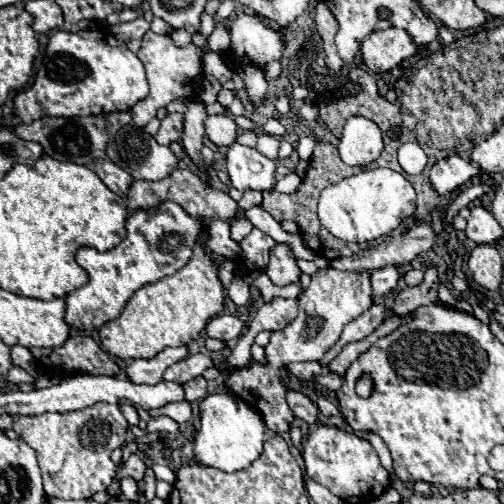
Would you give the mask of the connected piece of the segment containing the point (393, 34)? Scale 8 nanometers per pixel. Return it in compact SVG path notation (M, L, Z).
M385 29L371 33L361 43L361 53L365 65L375 73L385 73L399 65L401 61L415 55L417 45L405 29Z

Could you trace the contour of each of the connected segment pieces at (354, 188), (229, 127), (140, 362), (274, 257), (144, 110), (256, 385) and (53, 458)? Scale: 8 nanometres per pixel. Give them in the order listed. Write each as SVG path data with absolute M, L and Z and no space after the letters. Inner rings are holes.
M367 169L359 175L347 177L337 185L331 185L321 191L319 207L317 207L321 225L327 227L335 237L343 241L357 241L367 243L373 239L379 239L383 235L389 235L393 229L401 225L403 219L411 217L415 213L415 189L413 185L391 169ZM363 211L371 213L367 217L367 223L361 223ZM347 235L351 239L347 239Z
M213 115L213 117L207 117L205 121L205 133L217 147L225 147L235 143L237 125L227 115Z
M167 347L159 355L151 359L133 359L127 365L127 375L133 383L145 383L145 385L157 385L163 379L163 373L173 363L185 359L189 355L187 347Z
M277 243L271 249L271 255L269 255L269 263L267 263L265 273L269 275L269 279L275 285L281 285L281 287L283 285L289 285L291 281L299 281L301 269L297 267L295 255L293 255L293 251L291 251L289 245Z
M147 31L137 57L143 61L149 81L149 95L129 109L137 127L145 127L155 117L159 107L167 107L179 97L191 99L195 93L199 93L199 85L203 81L203 51L197 45L191 43L187 47L179 47L169 35L157 35L153 31Z
M333 267L317 271L313 275L311 285L299 295L297 319L289 323L283 331L271 333L271 341L265 347L267 363L261 365L253 361L247 367L233 369L231 373L225 375L221 389L253 405L263 415L267 429L271 429L273 433L287 433L295 419L285 399L287 395L285 383L289 381L287 365L295 361L323 359L325 351L329 351L337 343L343 327L355 317L359 317L363 311L367 311L371 305L373 305L373 299L371 299L371 289L369 289L369 273L345 273Z
M97 403L81 411L69 411L69 413L43 413L35 417L17 417L13 429L21 435L21 439L35 449L37 461L43 473L43 487L47 497L57 499L91 499L95 493L107 489L117 475L117 465L111 461L111 453L117 447L125 445L127 435L127 419L121 413L119 405L105 405Z

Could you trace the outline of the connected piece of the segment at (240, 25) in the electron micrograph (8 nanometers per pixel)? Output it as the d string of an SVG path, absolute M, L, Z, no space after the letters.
M241 13L229 25L231 45L223 53L225 61L233 65L231 53L235 57L249 57L259 67L279 61L285 51L285 35L285 29L269 29L257 15Z

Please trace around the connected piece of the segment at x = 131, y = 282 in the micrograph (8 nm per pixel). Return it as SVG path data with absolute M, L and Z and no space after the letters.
M161 201L157 207L133 211L127 219L127 237L117 247L113 247L111 251L105 251L105 253L99 253L89 247L77 249L75 259L89 273L89 281L81 289L75 289L67 295L65 321L75 329L99 329L109 319L119 317L119 313L123 311L123 307L127 305L127 301L131 299L131 295L137 289L141 289L143 285L149 285L149 283L157 283L159 279L173 275L175 271L179 271L183 265L189 263L197 235L199 235L199 223L181 205L177 205L173 201Z

